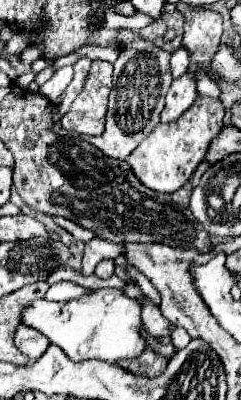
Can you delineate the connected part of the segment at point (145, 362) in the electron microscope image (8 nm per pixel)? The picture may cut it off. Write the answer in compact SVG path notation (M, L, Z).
M145 349L137 359L127 359L127 361L117 361L117 365L121 369L127 369L135 375L143 375L143 377L157 377L159 373L163 373L167 359L159 353L155 353L153 349Z

